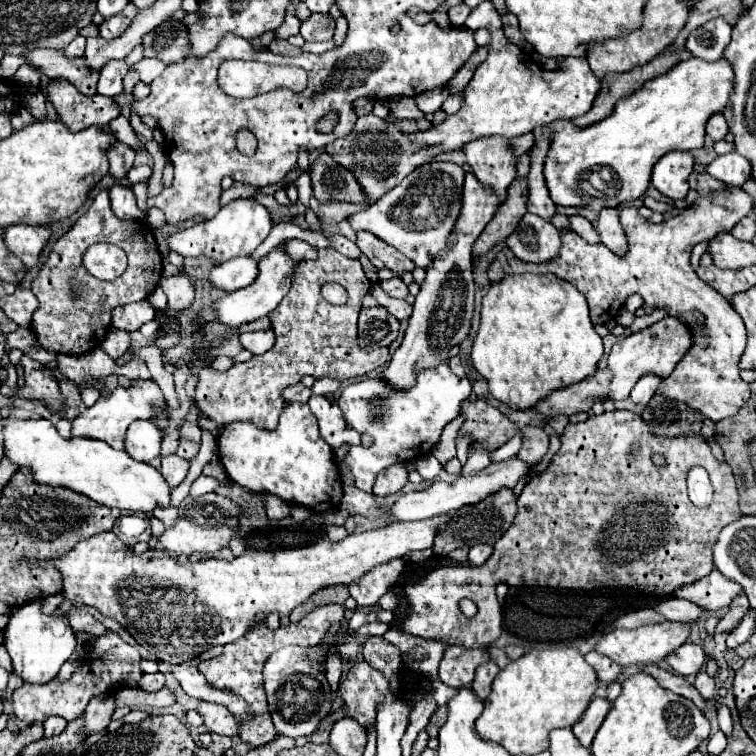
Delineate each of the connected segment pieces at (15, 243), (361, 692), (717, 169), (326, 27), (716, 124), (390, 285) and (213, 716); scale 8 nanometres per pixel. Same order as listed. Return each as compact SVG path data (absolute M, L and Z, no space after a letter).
M11 225L5 231L5 245L31 269L39 261L39 253L47 245L49 237L51 237L49 227Z
M355 663L339 685L339 697L343 699L345 717L355 719L363 729L375 725L377 707L389 693L393 693L389 679L379 675L379 671L369 665L361 667L361 663Z
M731 151L707 165L707 173L727 185L743 185L751 177L751 163L737 151Z
M313 13L301 25L301 35L305 41L329 41L333 39L333 31L335 31L335 19L331 15L321 13Z
M717 113L717 115L713 115L713 119L709 119L709 123L707 123L707 135L713 141L719 141L719 139L723 139L727 135L727 123L725 123L723 113Z
M389 279L389 281L381 281L381 287L383 291L389 295L389 297L397 297L397 299L405 299L407 297L407 285L401 281L401 279Z
M199 701L199 713L203 715L209 733L227 735L227 737L235 735L237 737L237 721L233 719L233 715L225 707Z

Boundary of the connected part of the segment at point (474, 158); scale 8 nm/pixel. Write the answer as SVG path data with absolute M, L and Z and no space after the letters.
M497 135L483 137L465 145L463 153L467 155L467 163L471 165L477 181L485 189L497 191L503 203L505 191L515 179L515 157L509 149L509 141Z

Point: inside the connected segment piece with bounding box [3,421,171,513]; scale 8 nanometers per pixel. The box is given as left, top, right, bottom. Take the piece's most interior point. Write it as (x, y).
(110, 477)

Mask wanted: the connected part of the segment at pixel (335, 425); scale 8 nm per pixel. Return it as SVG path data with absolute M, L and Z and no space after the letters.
M311 395L309 407L319 421L321 437L333 449L339 449L341 445L351 445L353 441L359 441L359 433L353 431L351 427L347 427L345 419L343 419L343 413L341 413L341 409L335 401L331 405L329 399L325 399L321 395Z

